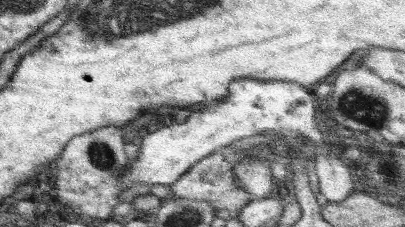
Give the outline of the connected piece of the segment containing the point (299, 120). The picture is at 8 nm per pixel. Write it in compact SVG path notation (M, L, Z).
M241 78L236 79L231 85L229 94L221 101L209 103L206 106L198 107L191 115L180 124L172 122L156 131L150 132L142 141L138 155L127 165L121 185L128 189L141 183L142 185L170 185L174 184L183 174L186 174L196 162L202 161L207 155L214 153L228 145L243 142L253 136L262 134L266 130L298 131L310 139L311 144L322 150L330 150L324 129L314 123L314 101L312 95L304 89L304 86L296 82L283 80L262 80Z

